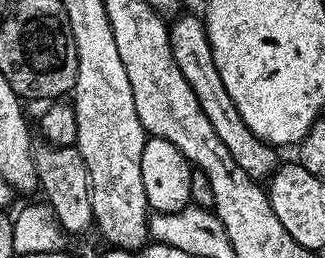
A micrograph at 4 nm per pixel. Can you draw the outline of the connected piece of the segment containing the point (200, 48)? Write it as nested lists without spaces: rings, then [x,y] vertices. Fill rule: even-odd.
[[[182,16],[175,24],[169,25],[170,29],[170,49],[176,58],[176,66],[180,66],[180,74],[192,86],[192,94],[200,102],[200,110],[208,114],[208,122],[212,122],[212,130],[216,130],[216,135],[224,146],[228,146],[228,151],[232,153],[232,158],[236,158],[243,170],[256,181],[269,177],[280,163],[275,145],[265,144],[259,136],[252,134],[240,118],[228,90],[224,90],[224,78],[220,78],[220,70],[216,70],[216,62],[212,58],[212,46],[208,42],[206,25],[201,19],[194,16]]]

